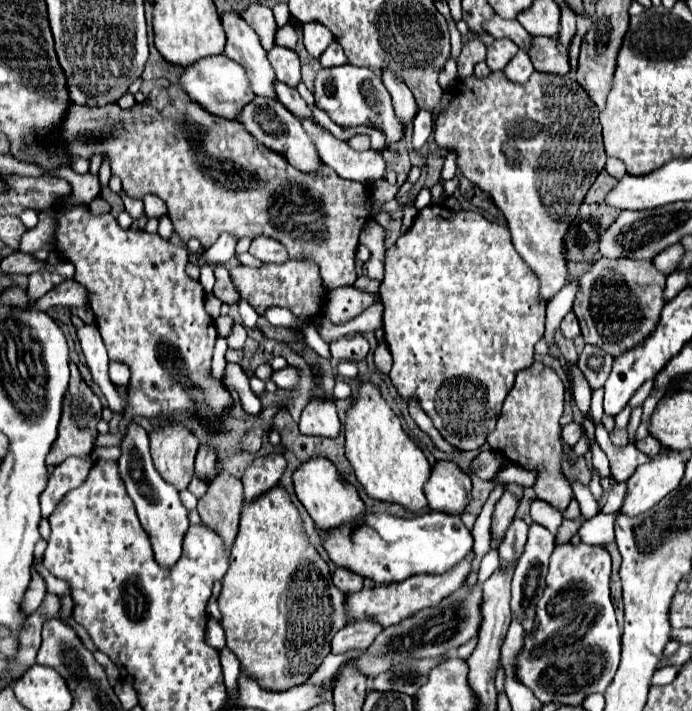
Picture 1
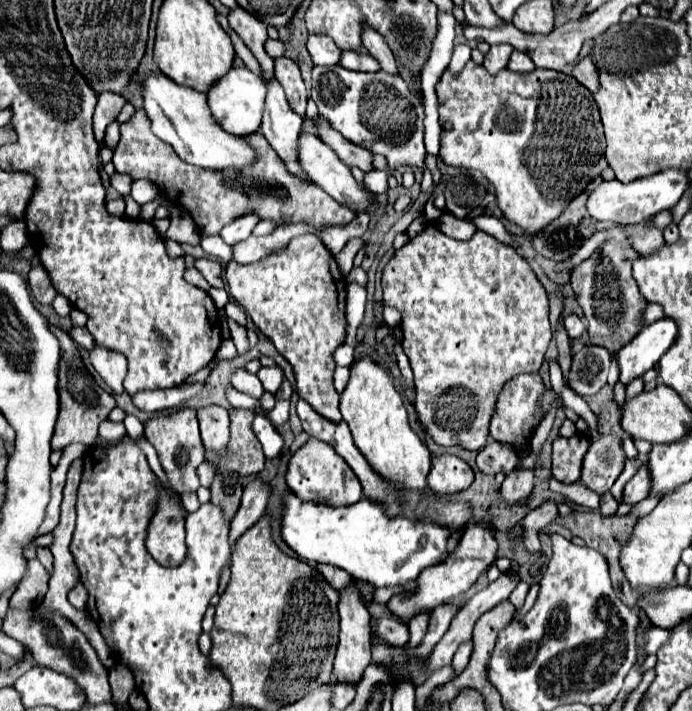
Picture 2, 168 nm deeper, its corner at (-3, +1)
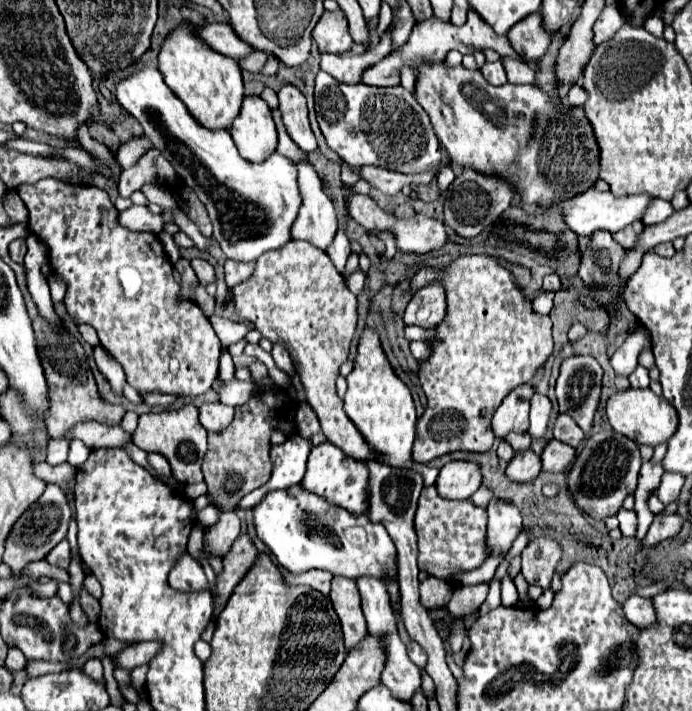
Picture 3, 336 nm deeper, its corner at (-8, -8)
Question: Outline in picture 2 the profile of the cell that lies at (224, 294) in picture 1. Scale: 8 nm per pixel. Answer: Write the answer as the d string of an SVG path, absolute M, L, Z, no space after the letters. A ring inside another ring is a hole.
M197 259L195 261L195 267L205 275L205 279L209 281L211 287L219 287L223 289L225 287L225 281L223 281L223 265L219 261L211 261L211 259Z

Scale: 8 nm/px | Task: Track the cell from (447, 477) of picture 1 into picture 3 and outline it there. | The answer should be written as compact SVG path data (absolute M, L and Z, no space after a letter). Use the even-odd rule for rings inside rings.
M452 460L448 462L436 480L436 488L442 498L466 500L482 484L482 472L478 462L472 460Z

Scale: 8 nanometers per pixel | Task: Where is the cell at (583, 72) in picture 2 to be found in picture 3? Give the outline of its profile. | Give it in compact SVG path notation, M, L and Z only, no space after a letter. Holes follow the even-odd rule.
M574 86L574 88L568 92L566 102L568 102L570 106L582 106L582 104L586 102L586 90L584 90L582 86Z

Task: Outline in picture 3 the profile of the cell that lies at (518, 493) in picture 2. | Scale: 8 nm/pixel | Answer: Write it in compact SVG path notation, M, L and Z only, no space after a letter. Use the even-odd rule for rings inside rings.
M530 448L514 454L510 464L506 466L506 476L516 482L528 482L528 480L534 480L540 474L540 470L542 470L540 456L536 456Z

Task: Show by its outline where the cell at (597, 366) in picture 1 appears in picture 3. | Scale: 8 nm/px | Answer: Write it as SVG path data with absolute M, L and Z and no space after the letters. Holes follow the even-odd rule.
M570 356L560 366L560 376L556 380L556 400L558 412L568 414L576 420L576 424L588 434L592 430L592 418L600 402L602 388L602 368L592 356Z

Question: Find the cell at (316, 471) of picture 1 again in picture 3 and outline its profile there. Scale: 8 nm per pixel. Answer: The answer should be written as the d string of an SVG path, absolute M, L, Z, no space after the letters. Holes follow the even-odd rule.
M324 442L312 448L308 458L308 470L304 476L304 488L310 492L316 492L330 500L332 504L348 510L350 514L362 514L368 512L368 468L364 462L350 458L344 454L338 446Z

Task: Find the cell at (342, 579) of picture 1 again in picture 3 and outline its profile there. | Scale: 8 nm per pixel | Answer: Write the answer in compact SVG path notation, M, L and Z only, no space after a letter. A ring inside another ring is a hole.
M282 570L282 580L286 586L310 586L314 590L318 590L320 594L328 596L330 592L330 582L332 582L332 574L324 572L324 570L310 570L304 574L290 574L286 570Z

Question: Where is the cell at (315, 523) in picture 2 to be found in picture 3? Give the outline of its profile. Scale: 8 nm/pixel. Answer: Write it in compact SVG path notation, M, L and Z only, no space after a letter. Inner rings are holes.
M300 484L290 486L286 490L272 490L268 492L254 508L254 528L258 538L268 546L268 550L274 554L278 564L286 568L292 574L308 572L308 570L328 570L332 574L342 574L346 578L358 578L358 576L374 576L382 582L388 582L392 576L396 576L396 548L382 524L370 522L366 514L354 516L330 502L326 502L322 496L304 490Z

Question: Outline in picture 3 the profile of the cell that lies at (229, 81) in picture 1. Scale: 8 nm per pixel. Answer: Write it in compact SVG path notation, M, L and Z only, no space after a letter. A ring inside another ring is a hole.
M246 96L240 116L234 120L230 134L238 154L250 162L264 162L276 152L278 132L268 104L258 96Z

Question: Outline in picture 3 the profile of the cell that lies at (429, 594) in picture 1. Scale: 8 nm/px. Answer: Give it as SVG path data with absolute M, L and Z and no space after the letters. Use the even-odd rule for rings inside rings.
M492 498L486 510L488 510L490 554L506 552L522 530L522 514L512 502L498 498Z

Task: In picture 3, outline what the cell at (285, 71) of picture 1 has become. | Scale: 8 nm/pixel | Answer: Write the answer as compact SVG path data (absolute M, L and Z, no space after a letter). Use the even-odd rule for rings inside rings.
M286 84L278 92L278 100L280 100L282 122L284 122L288 136L296 142L296 146L302 152L314 152L316 150L316 138L314 138L310 124L308 124L308 110L306 110L304 94L296 86Z

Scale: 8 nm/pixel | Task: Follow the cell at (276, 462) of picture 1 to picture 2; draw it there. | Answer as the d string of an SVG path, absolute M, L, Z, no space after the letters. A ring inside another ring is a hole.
M251 477L243 489L243 499L241 499L241 507L237 511L237 515L233 517L231 523L231 531L229 531L229 541L235 543L239 539L239 535L243 535L257 519L261 519L261 515L267 509L271 497L271 485L265 483L259 477Z

